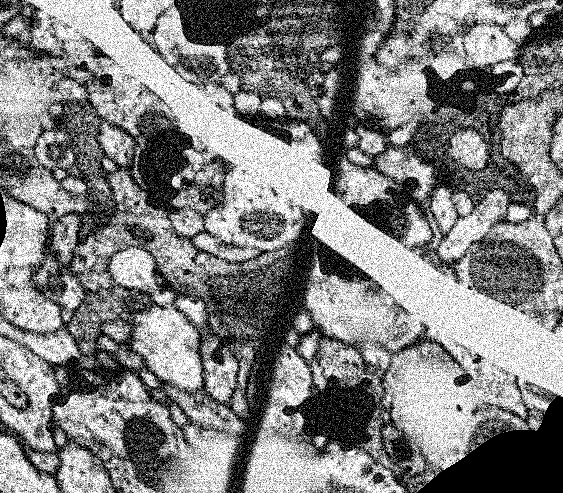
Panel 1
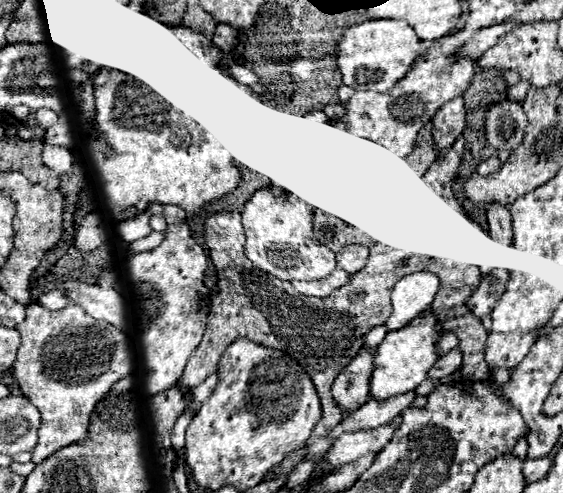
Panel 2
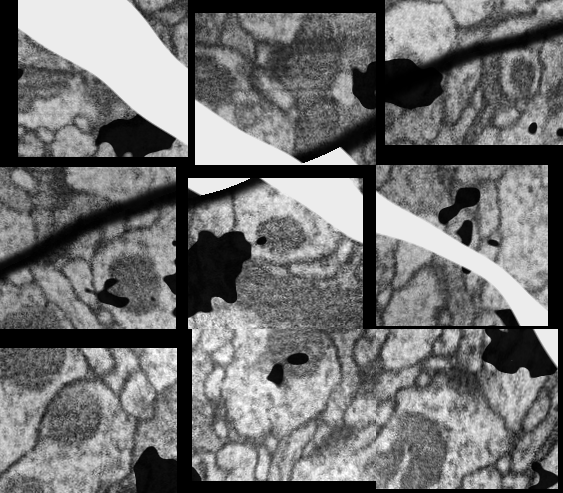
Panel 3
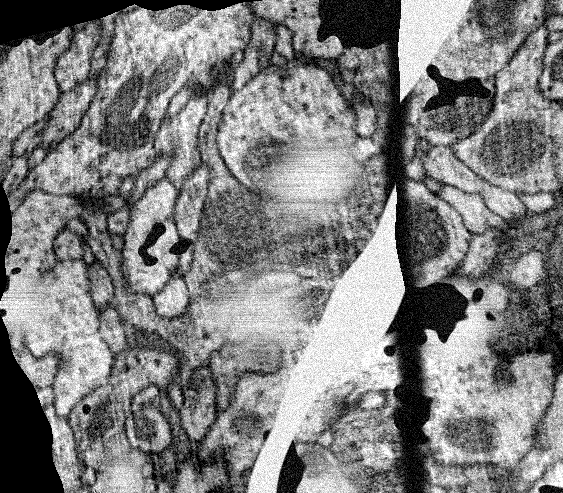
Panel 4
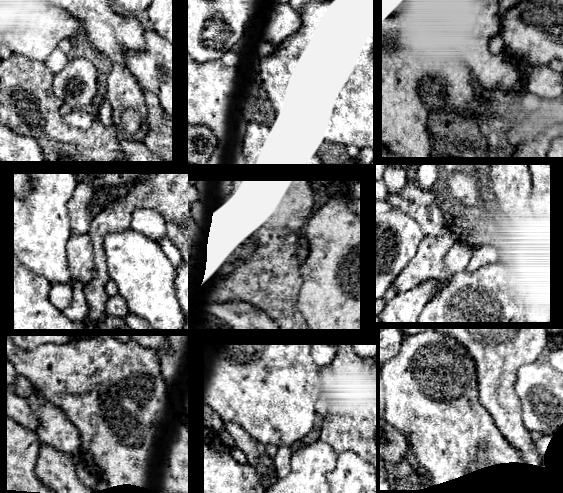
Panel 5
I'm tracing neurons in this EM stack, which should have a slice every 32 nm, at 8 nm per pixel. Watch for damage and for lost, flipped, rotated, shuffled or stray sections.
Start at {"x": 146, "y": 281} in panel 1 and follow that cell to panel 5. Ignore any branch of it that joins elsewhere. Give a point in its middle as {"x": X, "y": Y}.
{"x": 146, "y": 221}

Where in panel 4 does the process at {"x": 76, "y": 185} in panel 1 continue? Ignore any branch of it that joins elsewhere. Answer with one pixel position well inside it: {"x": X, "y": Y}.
{"x": 149, "y": 393}

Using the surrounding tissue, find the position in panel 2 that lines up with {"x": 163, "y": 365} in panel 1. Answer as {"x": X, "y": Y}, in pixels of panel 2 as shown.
{"x": 405, "y": 380}

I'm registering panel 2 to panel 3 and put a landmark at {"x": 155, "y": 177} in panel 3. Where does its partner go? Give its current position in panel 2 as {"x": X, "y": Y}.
{"x": 136, "y": 158}

